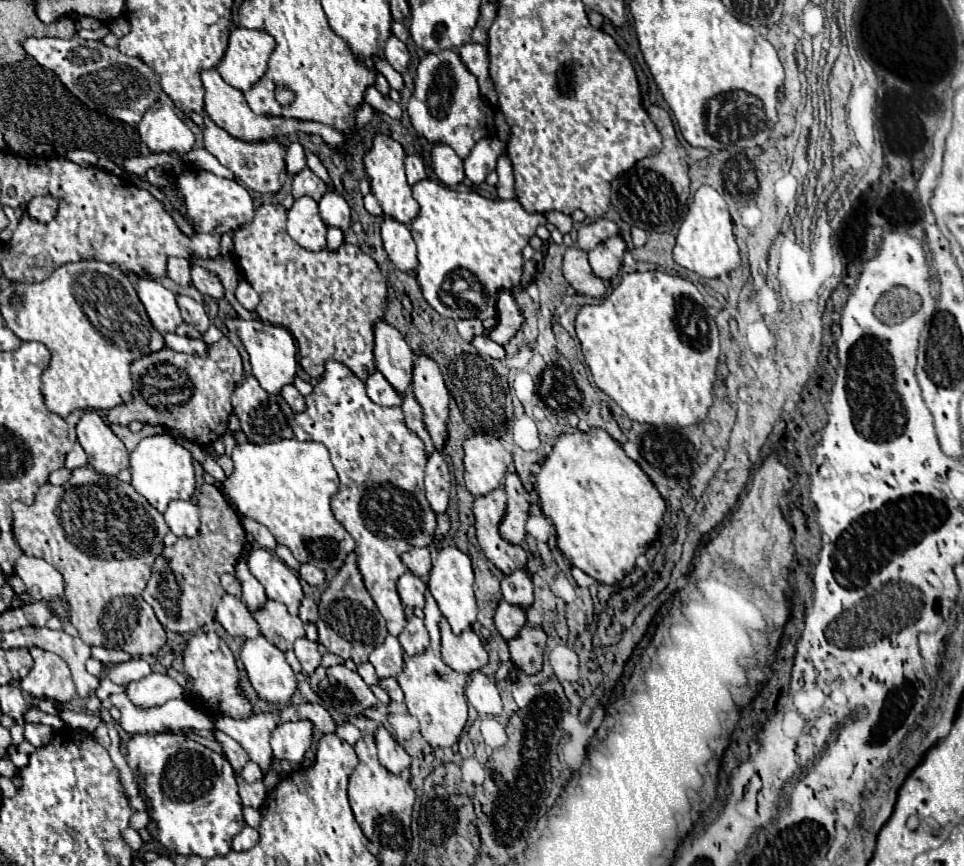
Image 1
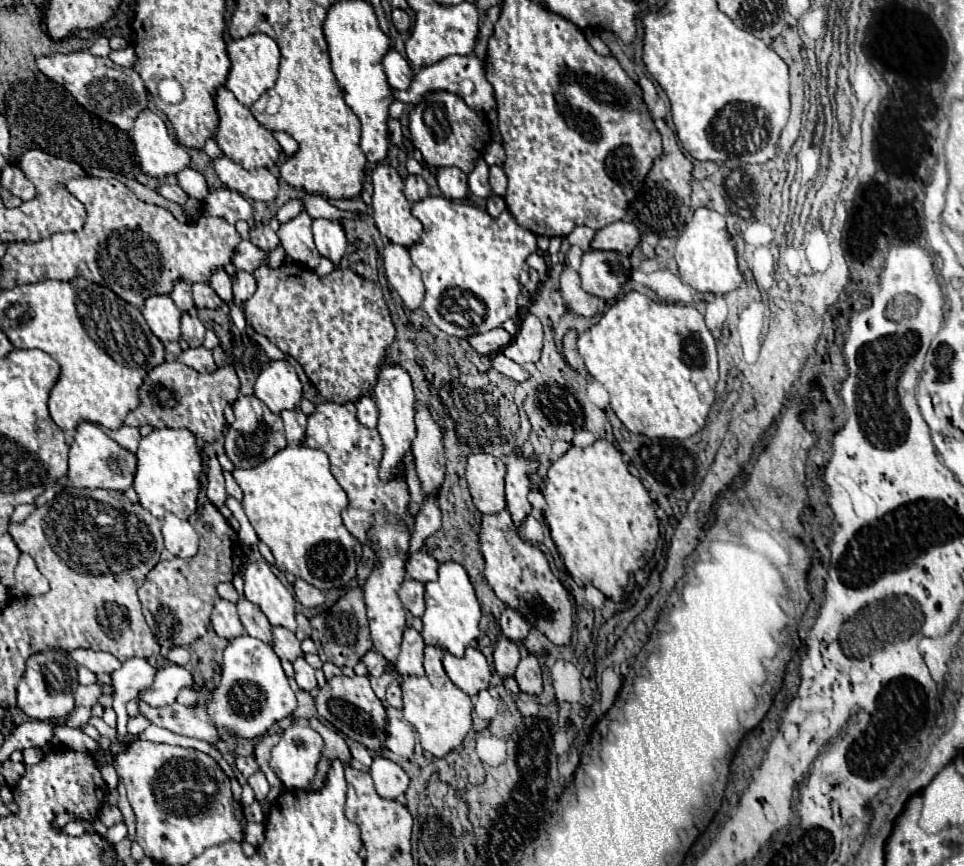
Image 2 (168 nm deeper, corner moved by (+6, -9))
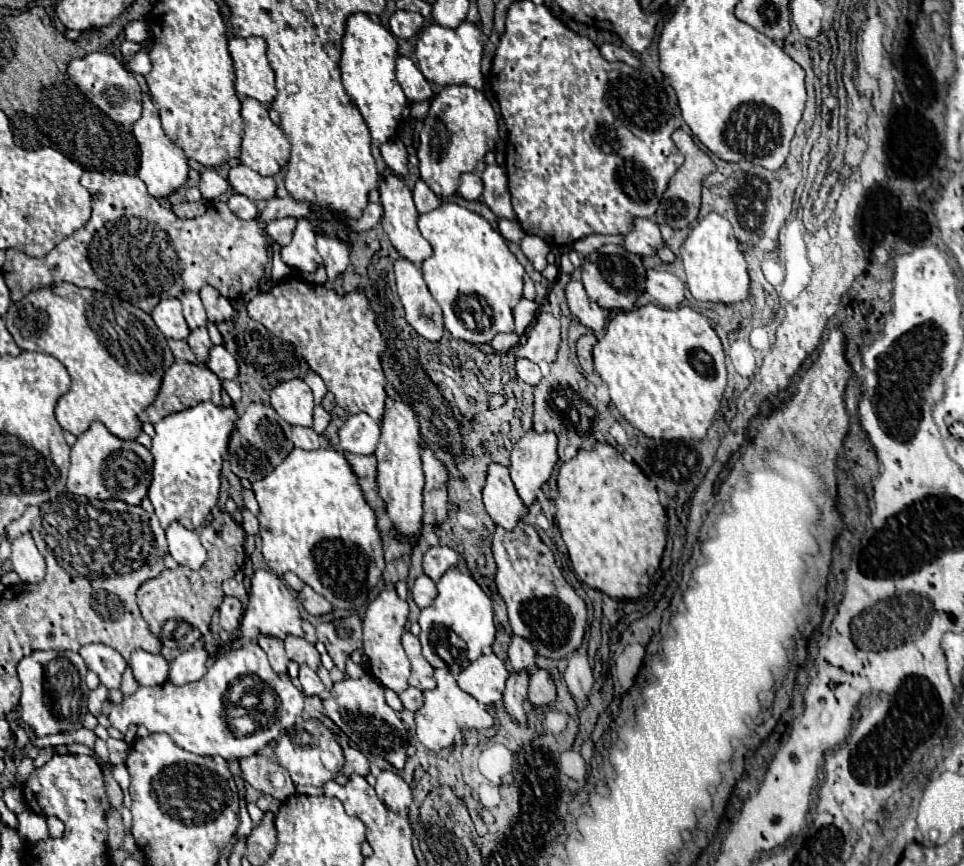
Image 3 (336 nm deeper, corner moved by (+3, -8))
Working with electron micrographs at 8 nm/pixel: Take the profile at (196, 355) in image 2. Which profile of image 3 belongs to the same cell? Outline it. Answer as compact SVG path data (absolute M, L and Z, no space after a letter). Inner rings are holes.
M222 345L210 349L206 367L212 373L216 373L220 379L236 379L236 375L238 375L238 363L236 363L236 359Z

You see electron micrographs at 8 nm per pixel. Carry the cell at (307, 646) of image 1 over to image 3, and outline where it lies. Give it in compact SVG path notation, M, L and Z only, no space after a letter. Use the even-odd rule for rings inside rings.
M300 665L300 673L298 673L298 679L304 687L304 693L306 695L326 695L326 689L324 689L324 683L320 681L320 677L316 675L314 669L310 669L308 665Z

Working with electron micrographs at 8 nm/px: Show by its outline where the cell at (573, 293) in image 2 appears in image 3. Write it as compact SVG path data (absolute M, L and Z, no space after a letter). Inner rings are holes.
M570 281L566 285L566 299L568 299L568 307L572 311L572 315L582 323L586 325L588 329L592 331L602 331L604 329L604 323L606 323L606 311L596 305L594 301L588 299L586 291L584 291L584 285L582 281Z

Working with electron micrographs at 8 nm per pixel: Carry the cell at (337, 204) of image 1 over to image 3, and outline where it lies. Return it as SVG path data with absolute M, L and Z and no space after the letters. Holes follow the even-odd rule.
M318 233L316 235L316 249L324 259L324 267L326 267L330 281L346 269L346 265L350 261L350 247L340 237L328 235L328 233Z

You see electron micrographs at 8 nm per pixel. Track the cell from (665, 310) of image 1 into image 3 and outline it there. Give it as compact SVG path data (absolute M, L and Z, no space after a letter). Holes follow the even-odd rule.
M644 305L618 311L606 325L604 337L592 347L594 369L610 387L610 399L628 423L652 439L704 439L726 389L724 351L708 319L690 307L664 309Z

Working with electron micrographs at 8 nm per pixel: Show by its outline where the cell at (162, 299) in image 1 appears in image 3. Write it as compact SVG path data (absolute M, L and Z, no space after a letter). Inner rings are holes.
M174 297L162 299L154 307L152 319L166 339L186 339L190 333L186 321L184 321L184 315L182 315L182 305Z

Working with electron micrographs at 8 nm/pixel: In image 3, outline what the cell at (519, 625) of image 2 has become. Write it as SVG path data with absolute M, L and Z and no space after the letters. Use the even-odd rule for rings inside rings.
M512 635L510 649L508 649L508 659L510 659L510 669L512 671L530 671L534 667L534 655L536 651L532 649L530 641L524 641L520 635Z

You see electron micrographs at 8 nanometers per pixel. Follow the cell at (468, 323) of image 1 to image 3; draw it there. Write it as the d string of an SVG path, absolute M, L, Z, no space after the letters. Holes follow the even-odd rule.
M498 333L498 335L492 339L490 345L492 345L496 351L508 351L508 349L514 347L518 341L520 341L520 335L516 335L516 333Z

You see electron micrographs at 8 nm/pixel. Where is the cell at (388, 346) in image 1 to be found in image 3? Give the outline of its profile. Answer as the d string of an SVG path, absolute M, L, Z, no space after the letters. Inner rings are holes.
M396 399L390 407L384 409L382 417L382 435L376 447L378 457L378 489L380 497L386 503L386 513L392 519L398 533L404 535L418 535L422 527L422 487L424 487L424 473L420 461L420 423L418 413L414 411L412 403Z

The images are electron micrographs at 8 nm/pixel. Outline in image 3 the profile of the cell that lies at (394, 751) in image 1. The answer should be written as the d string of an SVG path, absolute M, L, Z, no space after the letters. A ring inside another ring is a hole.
M388 769L376 777L376 793L378 799L396 813L406 813L412 803L410 785L398 773Z

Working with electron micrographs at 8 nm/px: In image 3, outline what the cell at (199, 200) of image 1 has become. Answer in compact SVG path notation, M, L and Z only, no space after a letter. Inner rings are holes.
M234 193L230 195L228 199L228 207L232 209L232 213L238 217L238 219L256 219L258 217L258 211L256 211L256 203L240 193Z

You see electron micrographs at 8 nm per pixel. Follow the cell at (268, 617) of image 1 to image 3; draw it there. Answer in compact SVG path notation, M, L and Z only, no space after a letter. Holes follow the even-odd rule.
M288 635L288 637L284 639L284 645L286 645L286 655L288 655L292 661L296 661L298 665L308 663L310 669L318 669L318 667L320 667L320 655L318 655L316 647L314 647L312 643L308 643L306 639Z

